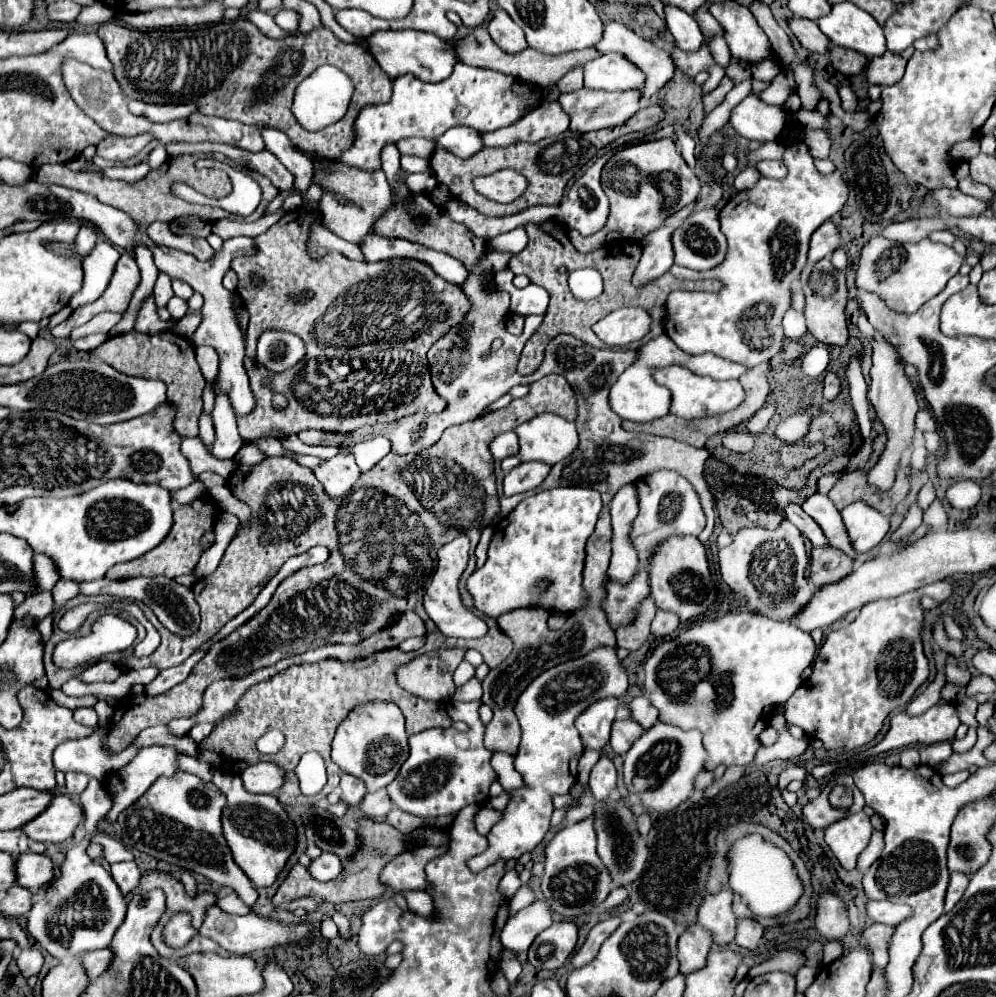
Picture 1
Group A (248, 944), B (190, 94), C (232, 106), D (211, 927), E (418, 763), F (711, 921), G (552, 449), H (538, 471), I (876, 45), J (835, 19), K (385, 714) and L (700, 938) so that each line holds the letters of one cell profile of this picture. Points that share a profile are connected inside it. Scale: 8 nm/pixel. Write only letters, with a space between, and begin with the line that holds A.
A D
B C
E
F
G
H
I J
K
L

